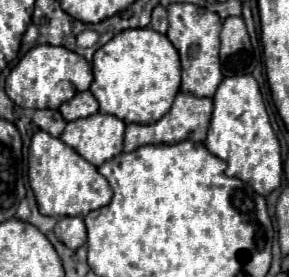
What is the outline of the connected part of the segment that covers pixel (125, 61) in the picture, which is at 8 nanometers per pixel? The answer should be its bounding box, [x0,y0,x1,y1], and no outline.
[90,28,180,124]

